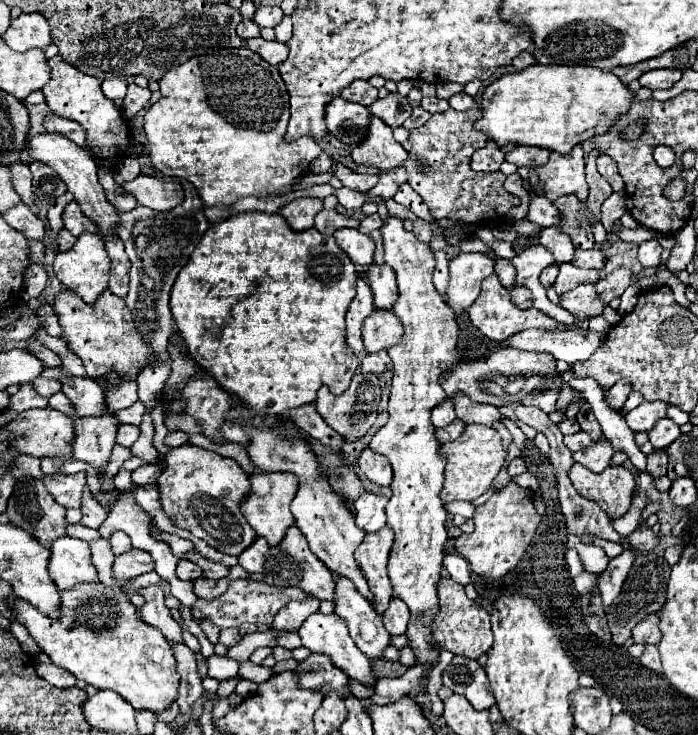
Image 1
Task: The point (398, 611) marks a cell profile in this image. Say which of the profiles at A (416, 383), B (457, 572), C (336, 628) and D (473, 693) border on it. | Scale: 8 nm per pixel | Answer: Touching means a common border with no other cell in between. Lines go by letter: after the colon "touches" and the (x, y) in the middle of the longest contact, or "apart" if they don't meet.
A: touches (408, 610)
B: apart
C: apart
D: apart

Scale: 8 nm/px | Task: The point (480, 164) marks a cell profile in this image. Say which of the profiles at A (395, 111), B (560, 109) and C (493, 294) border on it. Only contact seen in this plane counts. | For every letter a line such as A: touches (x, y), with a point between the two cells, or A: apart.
A: apart
B: touches (499, 144)
C: apart

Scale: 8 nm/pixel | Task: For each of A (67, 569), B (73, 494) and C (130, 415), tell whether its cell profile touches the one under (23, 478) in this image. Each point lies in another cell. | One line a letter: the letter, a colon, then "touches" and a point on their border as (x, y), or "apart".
A: touches (56, 538)
B: touches (51, 494)
C: apart

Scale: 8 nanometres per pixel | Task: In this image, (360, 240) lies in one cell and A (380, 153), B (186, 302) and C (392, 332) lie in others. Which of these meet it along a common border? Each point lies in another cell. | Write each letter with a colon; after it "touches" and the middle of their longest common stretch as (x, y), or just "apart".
A: apart
B: touches (344, 251)
C: apart

